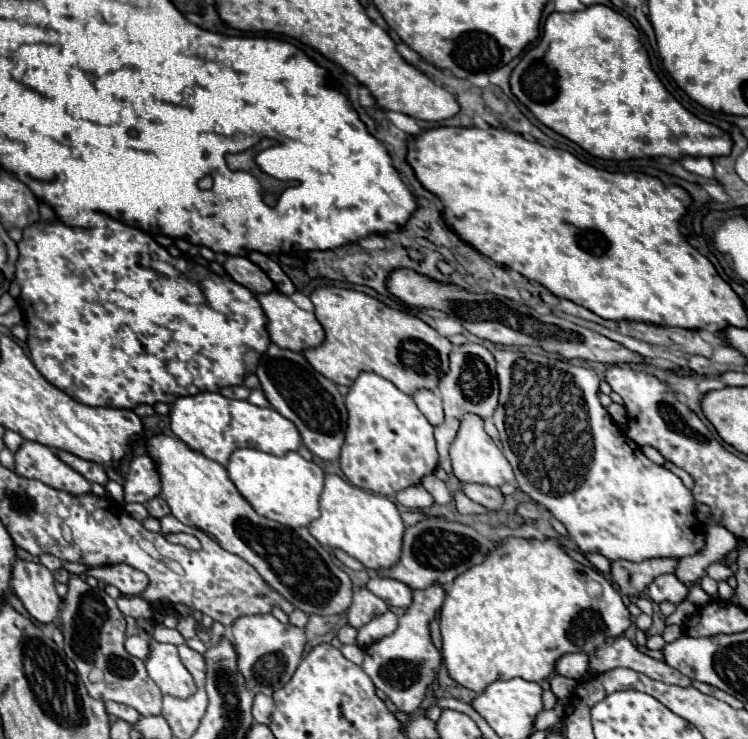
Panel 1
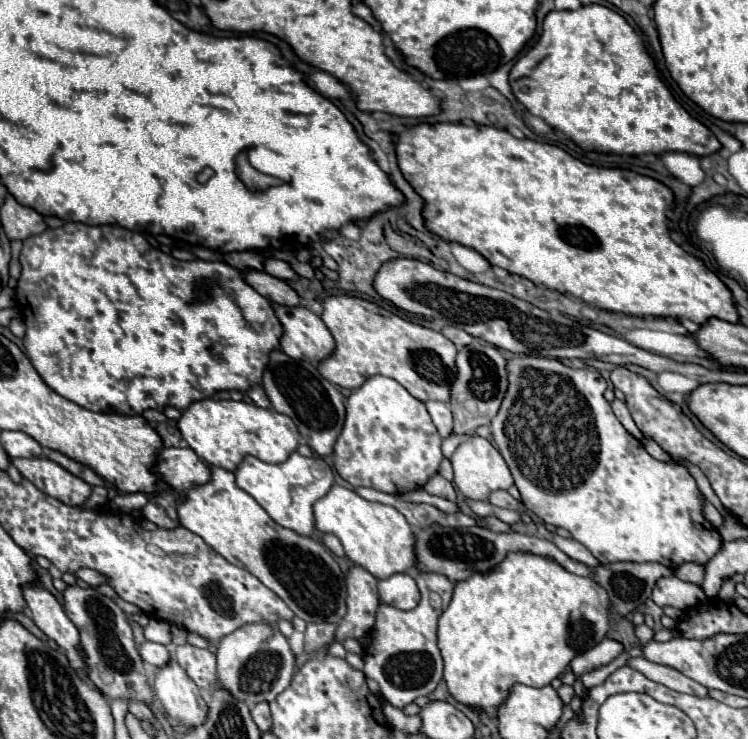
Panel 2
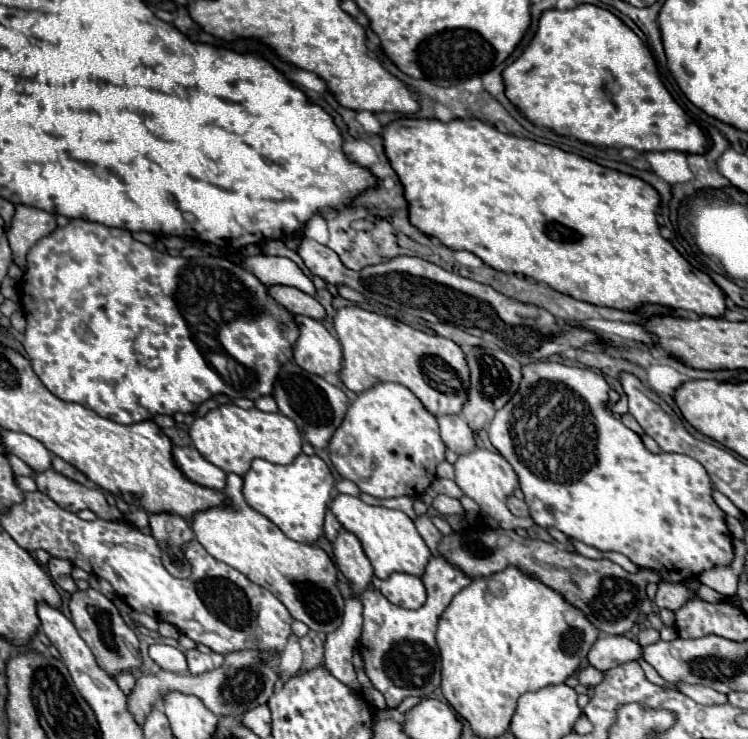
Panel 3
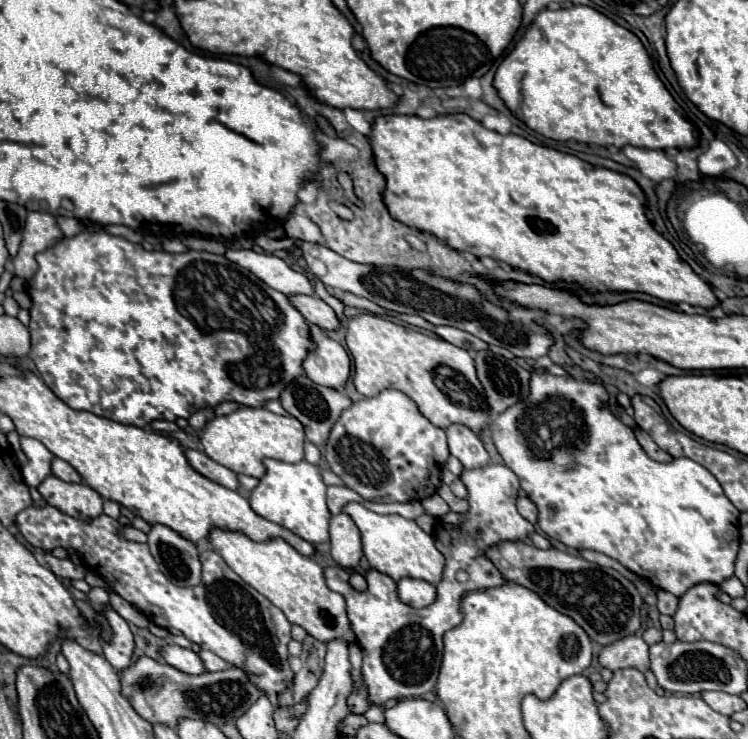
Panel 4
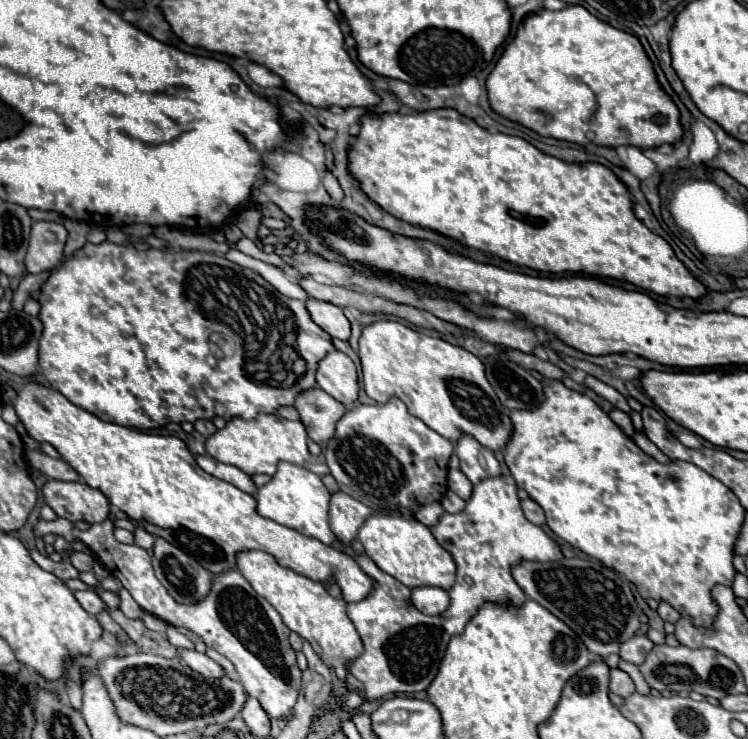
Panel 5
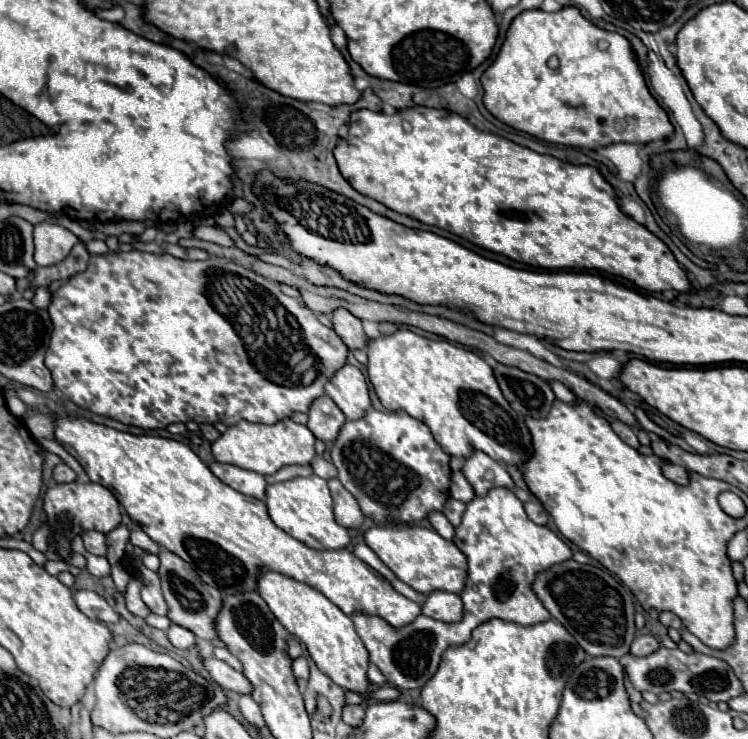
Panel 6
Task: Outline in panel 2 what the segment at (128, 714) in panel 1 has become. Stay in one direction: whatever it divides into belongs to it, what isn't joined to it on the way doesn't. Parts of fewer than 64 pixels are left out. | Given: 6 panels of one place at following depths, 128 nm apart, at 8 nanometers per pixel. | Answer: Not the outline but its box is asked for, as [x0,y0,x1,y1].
[128,702,154,720]

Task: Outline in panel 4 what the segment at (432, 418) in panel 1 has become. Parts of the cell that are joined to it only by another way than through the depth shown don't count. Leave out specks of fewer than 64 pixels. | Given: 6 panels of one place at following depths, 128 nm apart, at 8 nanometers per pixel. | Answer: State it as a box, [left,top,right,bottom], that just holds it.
[444,424,490,468]

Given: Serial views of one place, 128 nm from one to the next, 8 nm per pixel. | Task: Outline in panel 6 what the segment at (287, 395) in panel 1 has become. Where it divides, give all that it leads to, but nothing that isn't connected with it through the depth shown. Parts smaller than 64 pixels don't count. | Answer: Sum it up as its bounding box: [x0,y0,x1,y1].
[308,396,346,442]

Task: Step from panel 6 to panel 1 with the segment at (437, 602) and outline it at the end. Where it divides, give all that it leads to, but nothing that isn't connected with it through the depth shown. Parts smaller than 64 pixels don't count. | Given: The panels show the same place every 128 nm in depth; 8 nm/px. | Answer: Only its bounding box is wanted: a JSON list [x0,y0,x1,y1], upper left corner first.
[366,578,412,608]

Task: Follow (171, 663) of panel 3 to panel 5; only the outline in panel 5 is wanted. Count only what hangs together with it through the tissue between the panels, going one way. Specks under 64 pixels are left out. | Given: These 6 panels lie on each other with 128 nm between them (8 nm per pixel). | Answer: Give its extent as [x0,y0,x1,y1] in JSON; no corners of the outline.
[180,650,224,678]

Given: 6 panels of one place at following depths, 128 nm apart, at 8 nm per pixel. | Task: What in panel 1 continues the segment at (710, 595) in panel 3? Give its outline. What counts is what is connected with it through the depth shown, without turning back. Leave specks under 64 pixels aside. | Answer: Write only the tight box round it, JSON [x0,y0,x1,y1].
[648,574,688,604]

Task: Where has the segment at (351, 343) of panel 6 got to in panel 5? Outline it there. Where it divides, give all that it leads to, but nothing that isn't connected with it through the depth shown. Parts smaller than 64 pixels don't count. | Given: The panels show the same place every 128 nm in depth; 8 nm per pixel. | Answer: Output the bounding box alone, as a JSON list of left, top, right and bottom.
[306,298,350,340]

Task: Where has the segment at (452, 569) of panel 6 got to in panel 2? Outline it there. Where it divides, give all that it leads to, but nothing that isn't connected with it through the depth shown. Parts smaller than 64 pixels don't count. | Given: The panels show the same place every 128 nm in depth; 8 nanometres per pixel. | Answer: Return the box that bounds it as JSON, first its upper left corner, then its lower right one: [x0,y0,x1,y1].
[314,484,412,578]

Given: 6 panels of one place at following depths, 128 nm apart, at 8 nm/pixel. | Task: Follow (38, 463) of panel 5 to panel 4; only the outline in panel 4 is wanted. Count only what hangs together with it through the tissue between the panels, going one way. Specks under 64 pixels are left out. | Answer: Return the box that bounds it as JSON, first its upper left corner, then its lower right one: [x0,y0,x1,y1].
[52,458,82,482]

